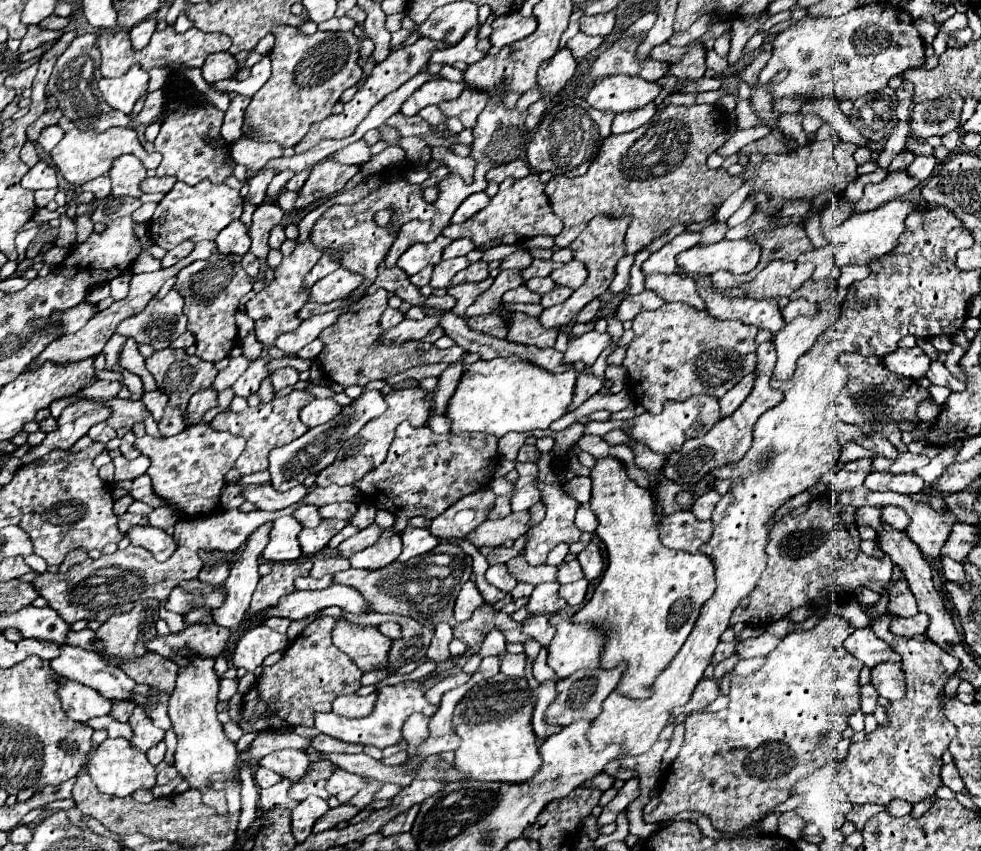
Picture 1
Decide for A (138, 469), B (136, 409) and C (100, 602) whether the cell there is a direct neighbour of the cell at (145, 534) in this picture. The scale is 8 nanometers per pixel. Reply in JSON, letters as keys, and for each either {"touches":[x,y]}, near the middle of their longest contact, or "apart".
{"A":"apart","B":"apart","C":{"touches":[152,553]}}

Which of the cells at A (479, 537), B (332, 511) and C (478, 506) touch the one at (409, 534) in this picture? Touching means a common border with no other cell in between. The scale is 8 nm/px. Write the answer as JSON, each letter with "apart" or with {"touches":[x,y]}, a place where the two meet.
{"A":"apart","B":"apart","C":{"touches":[433,534]}}

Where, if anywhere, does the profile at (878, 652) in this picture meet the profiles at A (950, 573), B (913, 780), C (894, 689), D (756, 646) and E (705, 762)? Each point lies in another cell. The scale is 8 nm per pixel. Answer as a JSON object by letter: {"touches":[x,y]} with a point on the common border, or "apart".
{"A":"apart","B":{"touches":[885,643]},"C":{"touches":[885,662]},"D":"apart","E":{"touches":[848,651]}}

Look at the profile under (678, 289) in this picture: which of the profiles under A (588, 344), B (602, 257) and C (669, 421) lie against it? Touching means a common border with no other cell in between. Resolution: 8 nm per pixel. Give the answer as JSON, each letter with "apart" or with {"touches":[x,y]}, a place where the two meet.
{"A":"apart","B":"apart","C":"apart"}

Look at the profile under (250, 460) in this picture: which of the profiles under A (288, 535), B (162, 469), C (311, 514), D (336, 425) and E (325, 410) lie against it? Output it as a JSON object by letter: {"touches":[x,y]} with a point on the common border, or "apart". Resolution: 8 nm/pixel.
{"A":"apart","B":{"touches":[231,434]},"C":"apart","D":{"touches":[283,445]},"E":{"touches":[300,411]}}

